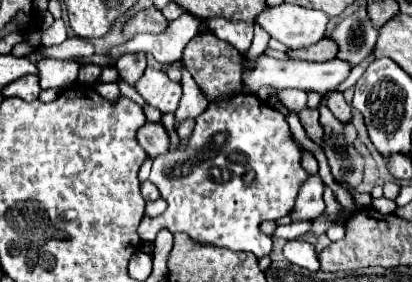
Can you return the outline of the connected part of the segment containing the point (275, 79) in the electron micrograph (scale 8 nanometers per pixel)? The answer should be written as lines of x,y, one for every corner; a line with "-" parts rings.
260,55
256,61
256,67
252,71
244,69
244,85
256,93
262,85
274,85
274,87
296,87
302,91
314,91
318,95
324,95
326,91
332,91
334,87
338,87
346,77
350,75
350,65
346,61
340,59
332,59
332,61
322,61
322,63
314,63
314,61
280,61
280,59
272,59
268,55

